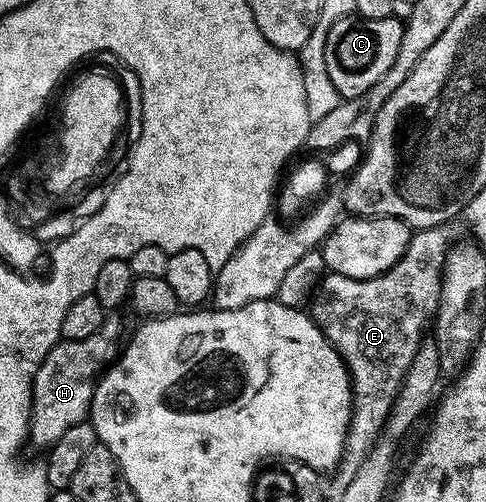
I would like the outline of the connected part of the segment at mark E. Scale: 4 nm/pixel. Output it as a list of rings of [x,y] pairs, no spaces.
[[[449,225],[433,226],[427,230],[415,229],[404,256],[400,256],[400,260],[396,260],[388,272],[375,278],[356,280],[352,276],[327,273],[309,303],[310,317],[344,360],[350,374],[350,387],[354,389],[354,410],[350,414],[350,427],[342,453],[345,465],[362,466],[369,456],[390,418],[390,409],[400,392],[408,368],[412,368],[412,360],[427,337],[434,315],[438,313],[438,301],[442,295],[442,269],[452,245],[450,229]]]

